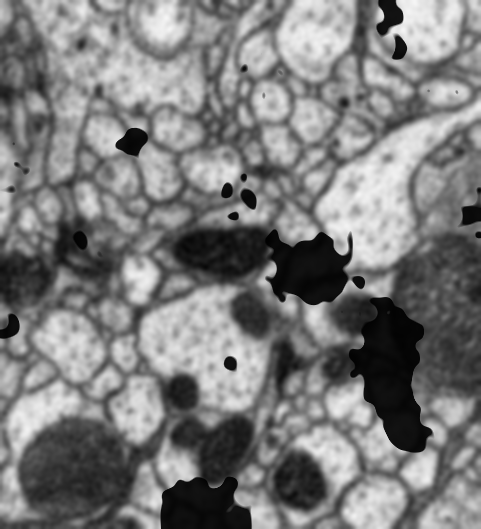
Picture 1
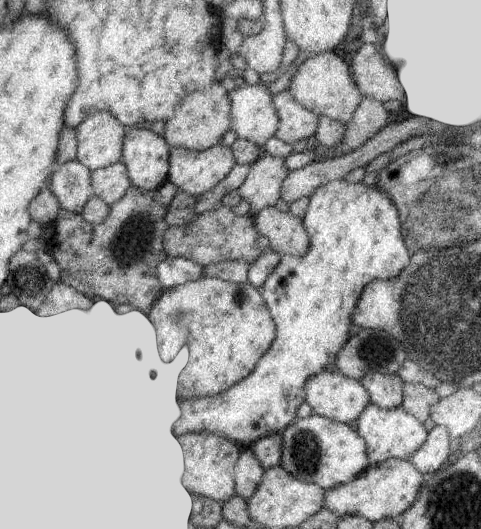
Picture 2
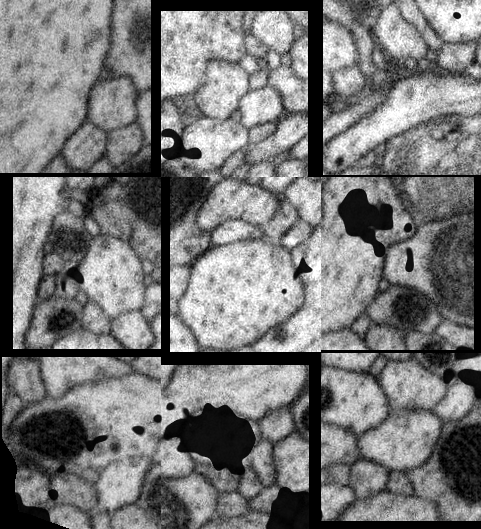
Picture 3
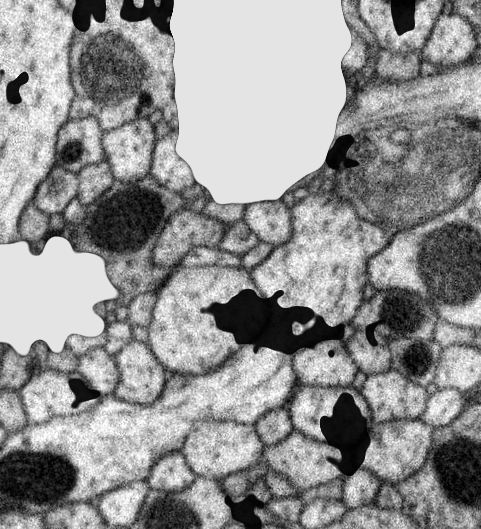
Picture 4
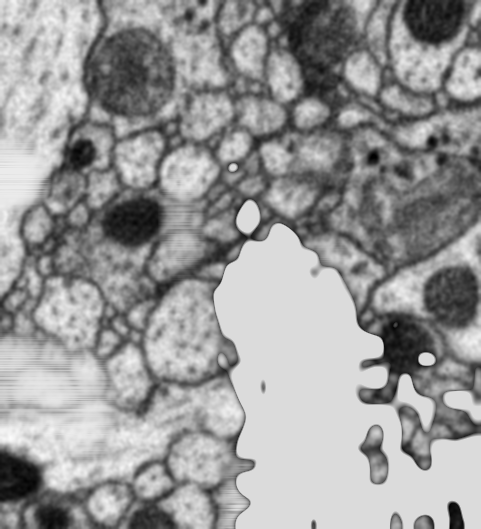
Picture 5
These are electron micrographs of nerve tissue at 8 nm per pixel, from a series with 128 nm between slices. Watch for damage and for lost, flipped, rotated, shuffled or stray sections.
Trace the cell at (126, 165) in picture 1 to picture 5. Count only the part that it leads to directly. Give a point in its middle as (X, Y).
(102, 187)

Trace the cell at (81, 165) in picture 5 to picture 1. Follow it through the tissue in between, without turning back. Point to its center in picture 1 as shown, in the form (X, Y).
(102, 134)

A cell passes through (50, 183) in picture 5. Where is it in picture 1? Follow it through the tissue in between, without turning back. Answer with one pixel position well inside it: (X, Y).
(85, 194)

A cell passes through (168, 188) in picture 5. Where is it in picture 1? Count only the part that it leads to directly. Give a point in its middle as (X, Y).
(215, 171)

